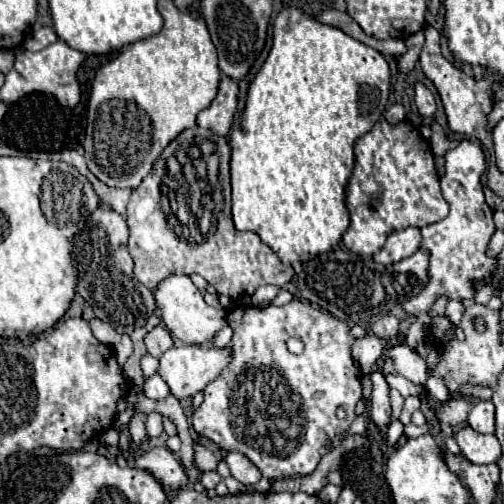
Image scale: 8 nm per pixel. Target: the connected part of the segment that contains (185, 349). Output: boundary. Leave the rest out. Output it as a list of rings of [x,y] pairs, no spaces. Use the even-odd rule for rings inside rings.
[[[175,346],[159,358],[159,374],[169,384],[171,394],[179,400],[191,398],[201,392],[209,382],[213,382],[221,370],[231,362],[231,348],[213,348],[213,346]]]

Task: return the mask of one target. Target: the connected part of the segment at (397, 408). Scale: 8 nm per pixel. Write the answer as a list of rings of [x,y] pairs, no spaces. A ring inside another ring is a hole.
[[[390,388],[389,391],[391,407],[392,407],[392,417],[391,422],[399,418],[399,415],[402,412],[405,399],[401,396],[398,390],[395,388]]]

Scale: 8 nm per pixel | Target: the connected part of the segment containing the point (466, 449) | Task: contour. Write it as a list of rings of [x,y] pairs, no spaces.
[[[463,426],[455,434],[461,452],[473,464],[491,464],[501,458],[499,440],[493,434],[479,434],[471,426]]]

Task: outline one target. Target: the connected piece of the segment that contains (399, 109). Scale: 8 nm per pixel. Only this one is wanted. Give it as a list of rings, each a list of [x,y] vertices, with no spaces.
[[[393,104],[393,106],[385,112],[385,120],[391,122],[393,126],[399,124],[399,122],[403,122],[403,120],[405,120],[405,108],[403,108],[401,104]]]

